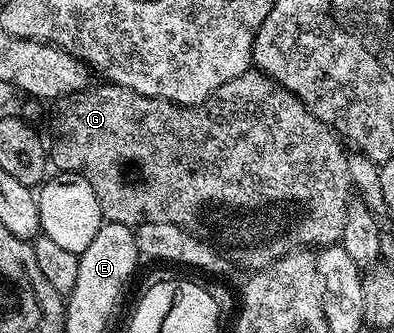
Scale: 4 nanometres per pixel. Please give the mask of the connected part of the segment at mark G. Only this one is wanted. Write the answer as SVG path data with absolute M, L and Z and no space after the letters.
M247 71L236 79L224 83L208 100L198 105L177 105L175 101L165 101L159 97L140 95L123 85L109 83L91 84L79 93L68 93L57 98L54 109L54 142L48 145L48 153L58 164L57 168L64 173L81 173L92 183L96 195L100 199L102 216L106 221L115 221L131 227L147 221L148 223L172 223L181 229L187 229L195 237L205 238L219 250L228 254L229 260L243 265L246 271L267 269L284 255L309 250L311 247L337 245L342 240L344 219L352 204L352 184L348 171L347 152L342 151L343 142L339 140L333 129L325 125L308 107L293 93L276 83L266 73Z

